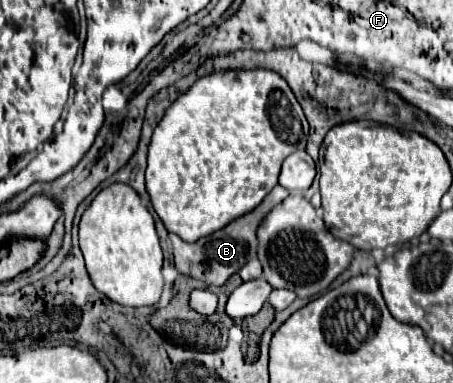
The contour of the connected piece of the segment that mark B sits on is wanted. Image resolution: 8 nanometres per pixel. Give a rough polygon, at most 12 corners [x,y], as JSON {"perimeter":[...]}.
{"perimeter":[[290,192],[196,242],[168,234],[178,272],[222,286],[256,258],[256,228]]}

